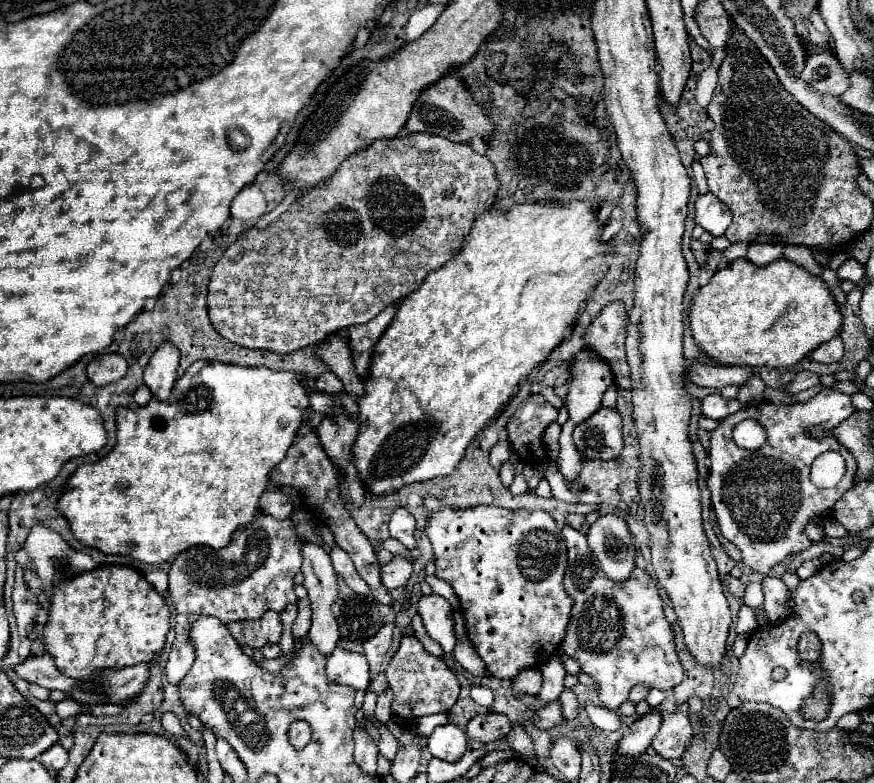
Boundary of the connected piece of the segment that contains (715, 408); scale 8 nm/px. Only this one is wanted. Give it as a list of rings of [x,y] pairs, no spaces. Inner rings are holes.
[[[708,394],[706,398],[702,398],[700,410],[704,416],[714,418],[714,420],[722,420],[734,412],[738,412],[742,408],[742,404],[738,400],[728,400],[722,394]]]

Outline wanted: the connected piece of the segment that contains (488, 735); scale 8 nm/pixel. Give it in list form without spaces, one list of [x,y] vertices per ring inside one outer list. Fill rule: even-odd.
[[[486,712],[486,714],[480,714],[480,716],[474,716],[464,732],[468,736],[468,740],[478,740],[482,744],[488,744],[488,742],[494,742],[494,740],[500,740],[504,734],[508,734],[508,730],[512,728],[508,716],[504,714],[498,714],[498,712]]]

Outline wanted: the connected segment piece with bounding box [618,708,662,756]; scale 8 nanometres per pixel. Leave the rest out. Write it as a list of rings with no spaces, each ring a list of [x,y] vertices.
[[[652,708],[648,714],[640,716],[634,724],[630,724],[626,734],[618,742],[618,750],[628,756],[638,756],[646,752],[652,738],[658,734],[660,726],[662,726],[662,712]]]

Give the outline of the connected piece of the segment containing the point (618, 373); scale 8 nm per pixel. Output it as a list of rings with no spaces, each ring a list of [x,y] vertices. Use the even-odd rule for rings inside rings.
[[[620,302],[606,304],[606,308],[602,308],[602,314],[598,314],[586,328],[584,340],[586,348],[594,348],[594,352],[598,352],[598,356],[602,356],[602,360],[610,364],[616,386],[630,390],[632,378],[624,352],[626,324],[628,324],[628,312],[624,304]]]

